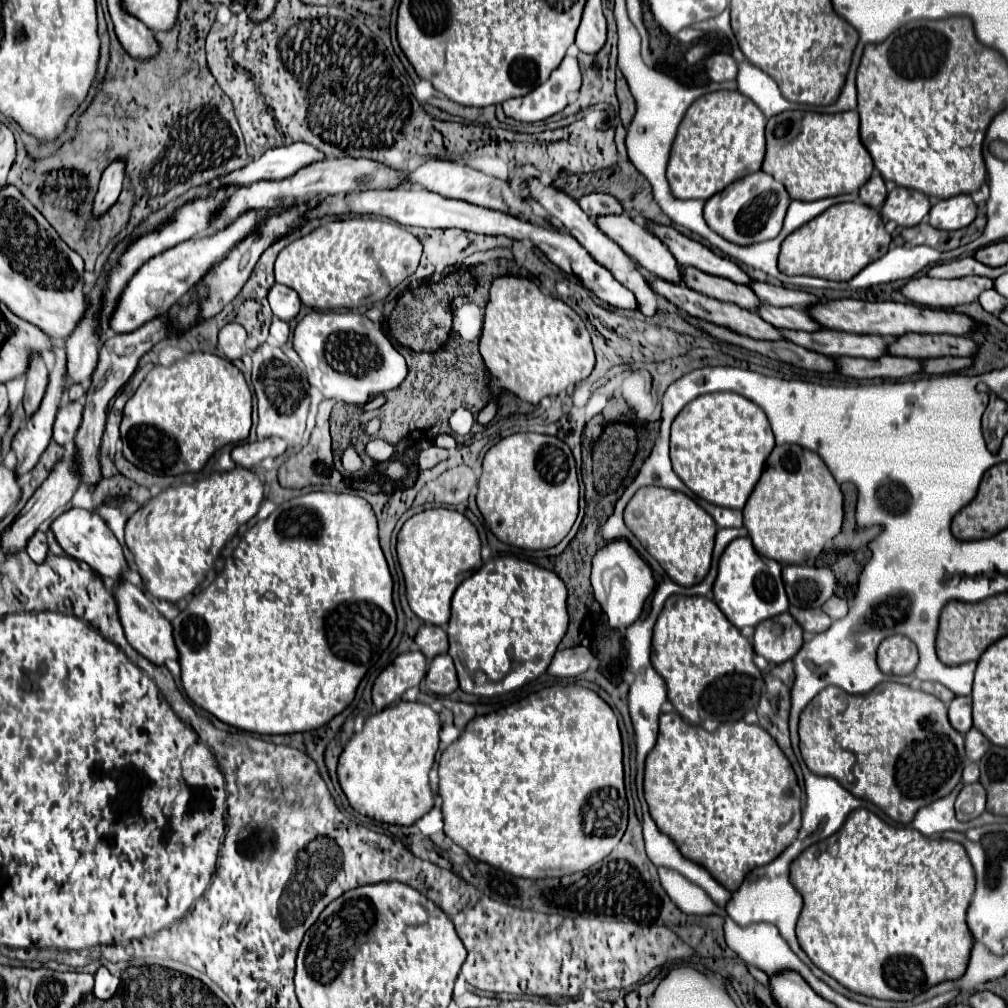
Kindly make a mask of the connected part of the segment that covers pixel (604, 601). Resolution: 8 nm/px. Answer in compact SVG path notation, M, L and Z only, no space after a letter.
M612 540L600 548L592 558L592 588L594 598L610 620L610 628L628 628L634 624L644 608L646 598L654 590L654 574L648 562L630 546L628 540Z

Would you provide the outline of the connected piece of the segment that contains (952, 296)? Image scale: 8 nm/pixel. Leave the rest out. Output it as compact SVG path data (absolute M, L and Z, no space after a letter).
M920 276L908 280L908 284L902 288L902 294L920 306L954 308L978 300L980 292L990 290L992 284L994 284L992 278L980 276L964 276L956 280Z

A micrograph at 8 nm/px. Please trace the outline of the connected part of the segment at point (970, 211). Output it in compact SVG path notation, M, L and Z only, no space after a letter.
M960 194L934 204L928 218L930 218L930 224L938 230L960 230L970 226L976 214L978 214L978 208L974 200L968 194Z

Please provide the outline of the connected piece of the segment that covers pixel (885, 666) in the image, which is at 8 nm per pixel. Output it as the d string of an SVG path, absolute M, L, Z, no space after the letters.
M902 634L888 636L878 648L878 666L884 674L896 676L912 674L916 664L918 664L916 644Z

